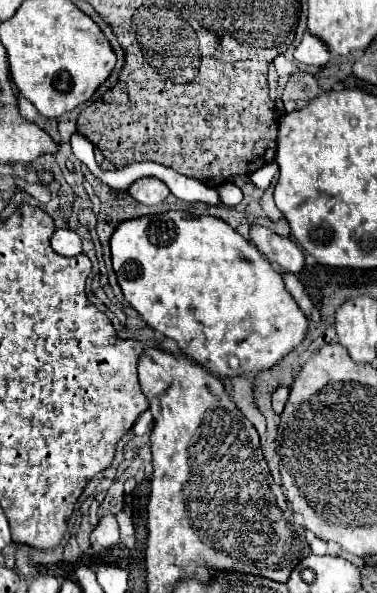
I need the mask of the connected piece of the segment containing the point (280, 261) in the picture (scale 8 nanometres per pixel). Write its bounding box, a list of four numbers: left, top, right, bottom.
[250,226,304,274]

